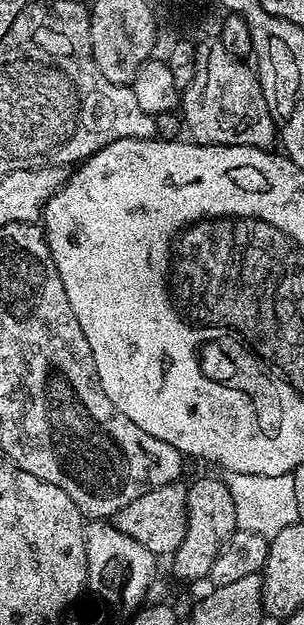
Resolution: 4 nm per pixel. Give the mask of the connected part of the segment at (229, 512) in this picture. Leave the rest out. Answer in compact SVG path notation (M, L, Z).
M197 478L187 486L187 536L183 536L183 544L171 556L173 574L185 582L197 582L208 579L211 564L215 564L215 556L223 548L223 544L237 529L235 520L235 500L231 500L231 492L227 484L218 478Z

